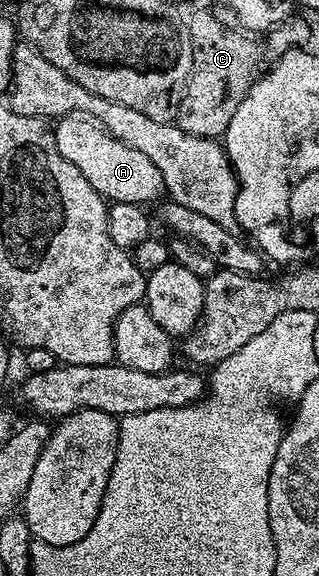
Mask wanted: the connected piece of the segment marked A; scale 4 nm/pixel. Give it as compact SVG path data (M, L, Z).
M65 115L54 127L58 153L94 185L98 194L112 203L134 203L147 205L151 199L165 194L162 173L158 173L158 165L138 153L138 149L130 149L122 141L118 141L105 127L101 127L94 119L82 115Z

